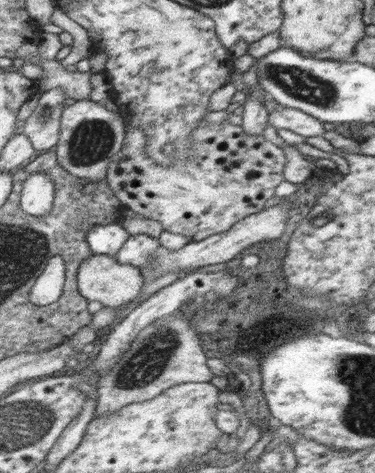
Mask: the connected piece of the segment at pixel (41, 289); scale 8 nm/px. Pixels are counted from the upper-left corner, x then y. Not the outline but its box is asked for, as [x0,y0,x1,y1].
[29,255,65,306]

